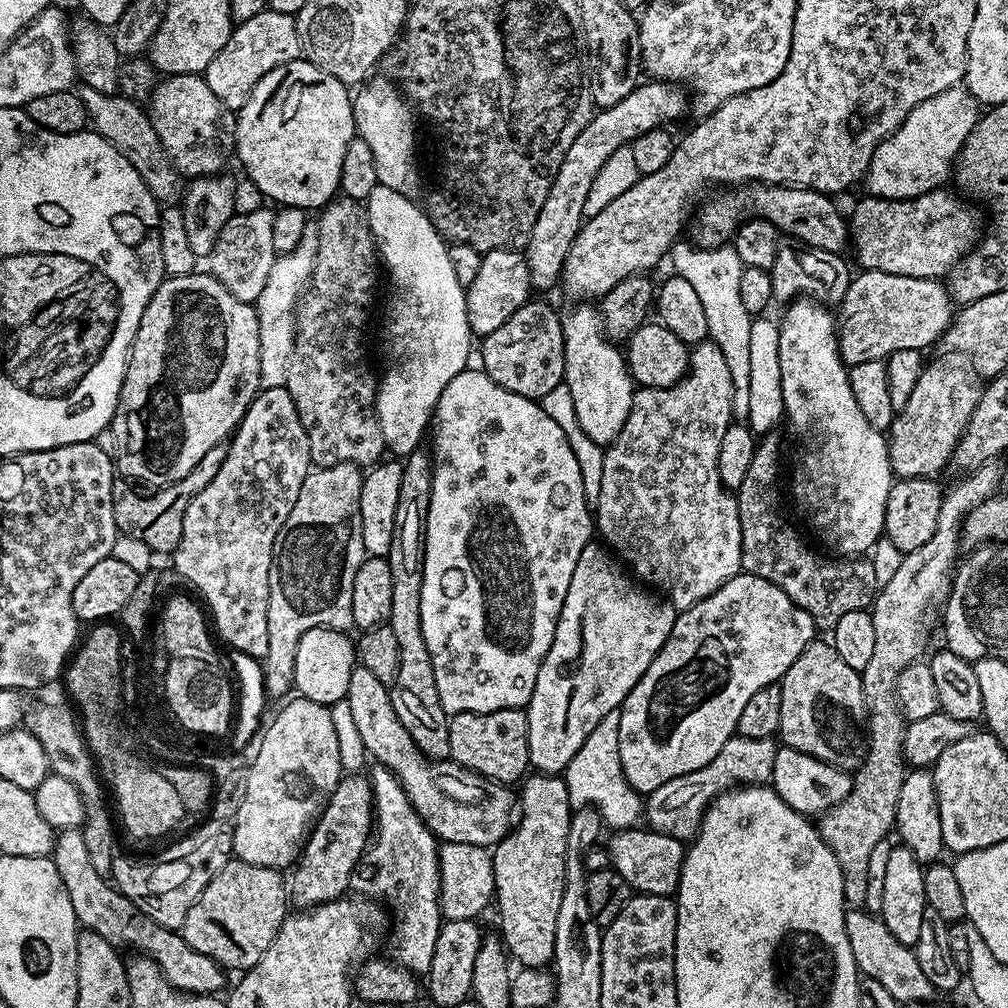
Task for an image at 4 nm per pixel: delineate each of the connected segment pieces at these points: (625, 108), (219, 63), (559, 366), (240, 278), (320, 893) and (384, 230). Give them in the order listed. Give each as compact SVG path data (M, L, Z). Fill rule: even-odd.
M657 80L648 83L637 84L633 92L617 105L599 109L582 134L574 138L570 150L566 150L566 158L562 158L562 166L558 166L550 194L546 194L546 202L542 202L542 210L538 210L538 222L534 222L534 230L526 245L533 289L552 288L555 284L557 287L561 283L570 246L574 246L574 238L580 233L580 226L586 219L584 207L590 186L594 186L594 180L598 178L602 166L606 166L610 154L631 145L633 140L650 130L665 127L668 122L689 111L690 96L683 85Z
M265 10L254 14L254 18L246 18L246 22L235 25L222 50L214 54L210 66L202 73L206 86L214 90L226 107L238 110L246 106L254 86L262 82L270 70L283 64L289 64L301 59L300 39L296 29L296 18L290 12L273 12Z
M529 299L494 334L483 337L478 356L480 352L484 373L498 386L540 402L550 390L564 383L564 322L559 311L556 313L546 301L536 299Z
M265 206L254 210L254 214L232 215L230 222L222 226L218 242L214 244L211 256L207 257L207 271L242 302L255 305L262 290L266 287L266 278L274 266L277 253L274 250L274 218L276 212Z
M364 774L341 775L334 794L324 807L324 813L312 828L312 833L305 839L300 859L291 869L291 903L297 909L307 910L341 899L349 891L352 874L361 863L364 853L368 851L373 835L371 779Z
M381 184L376 185L366 201L368 225L377 242L379 257L396 283L396 293L388 304L388 344L392 347L392 365L385 370L384 376L382 372L379 377L374 409L384 435L384 447L396 458L406 458L421 447L420 439L423 436L425 439L433 423L436 403L442 396L442 390L446 390L446 382L469 367L468 355L474 352L474 333L468 325L465 285L460 284L454 274L449 245L432 225L427 211L416 203L413 197L398 194L398 190L390 190Z

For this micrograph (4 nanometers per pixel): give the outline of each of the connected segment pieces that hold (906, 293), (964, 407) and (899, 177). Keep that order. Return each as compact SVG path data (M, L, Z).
M861 271L853 275L844 299L838 305L838 339L840 356L851 366L858 362L887 361L890 354L898 350L928 350L932 343L943 337L944 331L952 324L954 301L948 289L939 279L906 278L898 274Z
M936 360L933 364L931 361L914 385L906 406L896 413L896 419L886 433L893 473L900 478L932 478L937 475L935 472L944 467L947 469L960 435L966 430L966 422L970 422L970 414L974 414L974 406L978 406L981 391L981 381L971 367L947 364L944 360Z
M957 86L948 88L942 94L934 94L934 98L926 98L926 102L918 102L914 110L910 110L908 117L887 136L876 148L871 166L868 167L866 177L867 191L874 196L881 196L887 200L912 200L927 192L941 187L944 179L951 177L954 165L957 163L960 151L963 150L965 142L970 138L976 123L982 115L981 105L971 96L967 88Z

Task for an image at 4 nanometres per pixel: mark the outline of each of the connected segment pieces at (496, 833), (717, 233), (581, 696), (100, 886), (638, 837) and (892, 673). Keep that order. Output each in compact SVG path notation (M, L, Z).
M359 666L353 670L346 699L365 753L400 779L414 810L437 840L445 844L462 842L488 848L499 844L500 839L508 835L514 824L514 792L511 787L487 780L450 758L429 760L424 756L410 738L406 726L398 722L398 714L394 714L389 685L378 682L371 670Z
M755 182L749 183L747 186L732 186L729 187L727 190L720 190L713 200L708 200L699 205L698 211L695 213L694 219L691 221L690 224L690 232L692 228L692 235L691 239L695 241L697 245L702 248L717 248L720 245L727 245L729 241L735 237L735 234L740 229L740 225L744 223L745 220L749 219L749 217L753 216L762 220L768 220L783 234L785 237L791 238L793 241L802 243L802 244L809 244L811 248L821 248L822 250L830 250L831 252L838 252L843 253L845 251L844 247L847 249L850 244L850 224L849 221L846 219L845 213L844 216L842 213L836 209L836 204L831 195L825 194L823 192L815 192L813 188L793 188L791 186L785 186L783 184L757 184Z
M596 542L585 546L578 557L578 566L574 566L570 590L566 590L560 616L556 619L554 642L550 642L546 658L542 658L532 696L526 705L528 763L537 773L563 773L570 758L582 750L582 742L586 742L590 730L594 730L606 714L617 711L630 690L634 690L638 678L646 674L650 662L654 662L658 650L662 650L666 638L670 638L677 615L677 608L668 599L633 579L607 547Z
M61 828L56 832L56 845L52 847L50 860L56 865L58 878L62 878L64 895L70 898L72 915L75 923L81 929L94 934L102 934L102 938L106 938L106 942L110 942L118 949L133 948L131 950L133 953L149 956L164 971L166 979L183 992L197 992L203 996L211 996L221 991L219 988L224 984L225 969L216 964L214 958L210 958L206 954L198 954L198 950L189 946L179 931L158 926L158 922L154 922L154 918L142 914L142 910L138 910L138 906L134 906L134 902L130 902L130 898L123 896L105 876L98 874L98 870L94 870L94 865L90 862L90 853L86 850L86 838L80 828Z
M647 826L622 828L611 833L606 841L611 867L631 886L633 893L672 896L680 885L686 846L673 836L656 832Z
M993 462L982 466L978 470L959 477L960 481L952 489L943 493L944 501L938 510L938 526L934 526L934 535L930 542L918 546L918 550L903 553L900 567L895 571L894 578L878 591L871 601L870 611L874 622L874 650L870 662L860 673L862 690L864 691L864 707L866 709L866 751L864 760L859 768L855 769L852 778L850 794L838 806L825 812L818 820L820 837L830 846L834 858L838 858L838 866L842 870L844 883L845 905L853 909L863 909L866 902L866 882L870 882L870 850L878 846L893 831L898 810L898 794L902 790L902 782L906 765L904 762L904 730L906 721L900 704L896 700L896 683L907 664L915 664L928 648L928 639L932 636L932 623L938 620L938 605L947 599L948 589L952 585L954 569L958 564L958 557L962 549L962 529L964 520L983 500L997 495L1000 484L999 463Z

